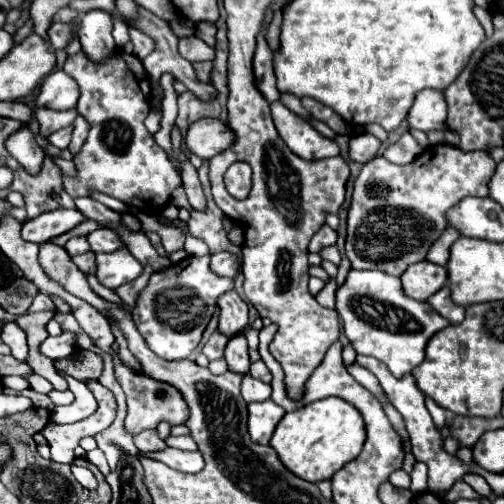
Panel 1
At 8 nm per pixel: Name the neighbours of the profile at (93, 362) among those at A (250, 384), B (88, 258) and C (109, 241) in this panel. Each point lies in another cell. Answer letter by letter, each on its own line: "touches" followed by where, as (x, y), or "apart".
A: apart
B: apart
C: apart

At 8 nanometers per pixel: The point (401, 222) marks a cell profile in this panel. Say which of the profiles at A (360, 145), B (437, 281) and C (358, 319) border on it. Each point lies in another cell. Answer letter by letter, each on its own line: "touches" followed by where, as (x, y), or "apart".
A: touches (371, 159)
B: touches (410, 264)
C: touches (376, 269)

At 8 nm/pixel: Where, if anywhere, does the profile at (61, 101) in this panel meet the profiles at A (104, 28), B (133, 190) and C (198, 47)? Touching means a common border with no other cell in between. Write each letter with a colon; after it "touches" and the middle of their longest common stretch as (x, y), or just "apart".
A: apart
B: touches (76, 83)
C: apart

